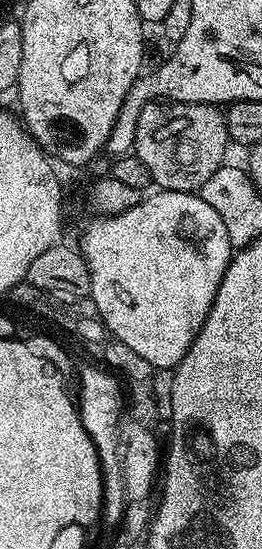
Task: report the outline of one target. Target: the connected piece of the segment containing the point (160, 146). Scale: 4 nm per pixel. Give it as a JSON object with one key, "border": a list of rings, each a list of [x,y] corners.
{"border":[[[167,101],[167,111],[163,111],[163,115],[159,115],[159,119],[163,119],[163,123],[159,123],[159,127],[155,127],[155,131],[167,131],[167,135],[133,135],[133,154],[141,160],[145,165],[145,169],[149,169],[151,174],[151,182],[156,188],[164,191],[189,191],[198,192],[201,185],[205,185],[205,181],[209,181],[209,177],[213,177],[213,173],[217,173],[219,167],[224,166],[227,155],[227,147],[229,148],[229,140],[227,135],[191,135],[191,104],[176,103]]]}

